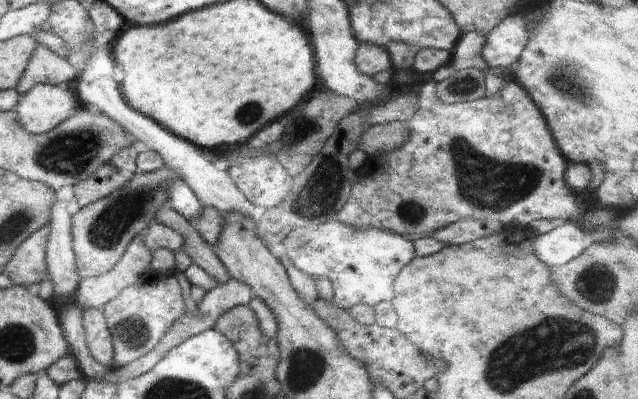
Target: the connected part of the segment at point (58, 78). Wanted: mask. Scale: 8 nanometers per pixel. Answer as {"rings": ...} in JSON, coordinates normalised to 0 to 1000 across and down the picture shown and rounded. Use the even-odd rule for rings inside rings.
{"rings":[[[63,113],[50,138],[50,163],[44,163],[44,183],[33,198],[25,228],[38,238],[50,213],[75,208],[82,213],[107,213],[122,203],[110,198],[110,158],[99,140],[92,140],[74,115]],[[56,133],[56,138],[53,138]],[[38,203],[38,208],[34,208]]]}

